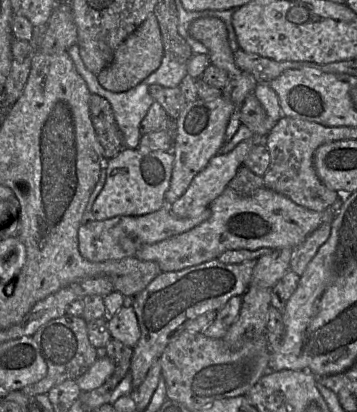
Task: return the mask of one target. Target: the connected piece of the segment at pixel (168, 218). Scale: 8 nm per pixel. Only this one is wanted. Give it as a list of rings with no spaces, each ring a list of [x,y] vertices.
[[[169,207],[141,215],[120,215],[110,219],[93,221],[81,225],[78,229],[79,252],[83,258],[91,262],[105,262],[135,257],[137,251],[146,244],[155,244],[191,230],[211,216],[211,210],[205,209],[200,215],[191,218],[179,219],[172,215]]]

